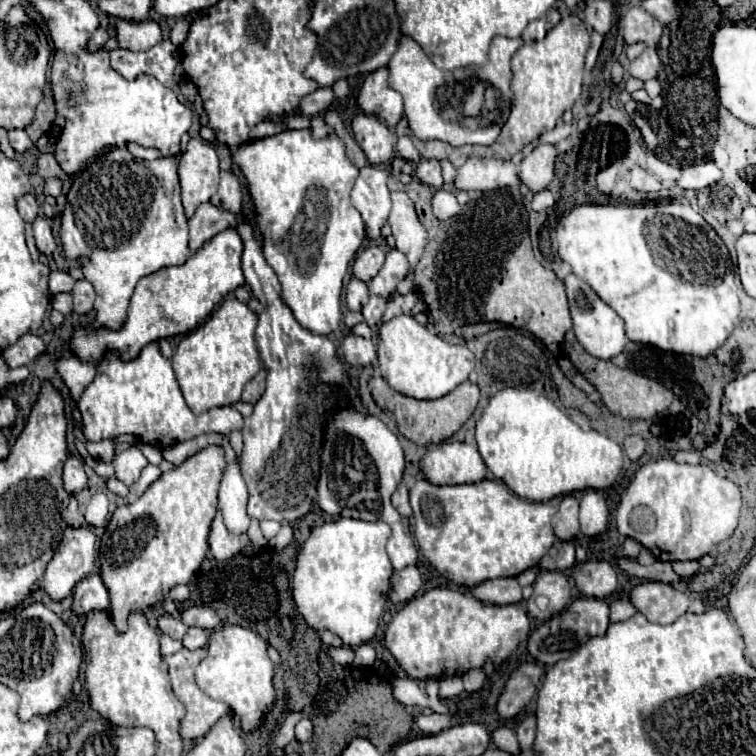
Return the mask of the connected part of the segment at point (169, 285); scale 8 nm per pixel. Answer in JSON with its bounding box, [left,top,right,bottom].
[71,202,245,362]

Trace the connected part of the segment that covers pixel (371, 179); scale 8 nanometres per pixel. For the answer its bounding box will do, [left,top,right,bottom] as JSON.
[351,166,391,240]

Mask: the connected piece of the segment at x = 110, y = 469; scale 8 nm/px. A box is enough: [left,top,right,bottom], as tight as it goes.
[75,442,115,480]

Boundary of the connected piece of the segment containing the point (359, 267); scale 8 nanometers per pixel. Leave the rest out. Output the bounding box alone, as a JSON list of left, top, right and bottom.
[351,246,385,282]

